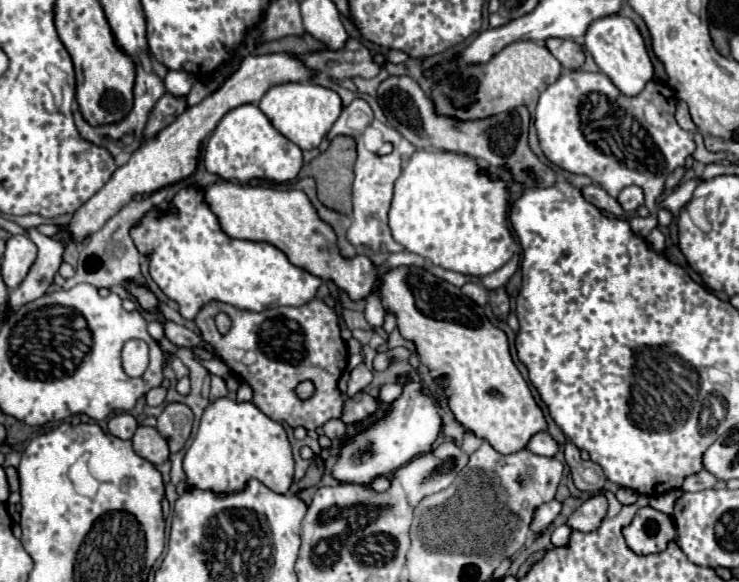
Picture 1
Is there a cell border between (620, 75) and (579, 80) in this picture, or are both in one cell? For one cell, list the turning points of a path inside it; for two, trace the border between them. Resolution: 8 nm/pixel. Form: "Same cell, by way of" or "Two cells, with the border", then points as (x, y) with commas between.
Two cells, with the border (600, 72), (605, 73), (613, 82), (613, 85), (621, 93), (629, 97), (641, 93), (646, 84), (652, 80)

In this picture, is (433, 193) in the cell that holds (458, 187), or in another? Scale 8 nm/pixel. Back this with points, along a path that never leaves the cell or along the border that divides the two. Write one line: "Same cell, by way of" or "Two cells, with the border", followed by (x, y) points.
Same cell, by way of (446, 194)

